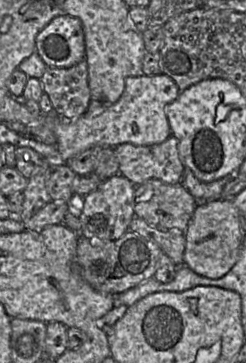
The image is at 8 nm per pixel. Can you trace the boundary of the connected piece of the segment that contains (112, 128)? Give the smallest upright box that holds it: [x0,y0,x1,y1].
[44,73,180,162]

